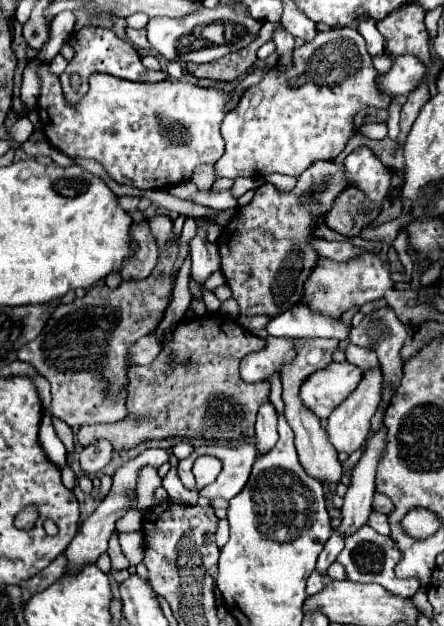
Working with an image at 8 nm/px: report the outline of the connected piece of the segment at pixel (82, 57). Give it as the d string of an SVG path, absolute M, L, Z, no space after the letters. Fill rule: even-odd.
M83 27L79 29L69 43L75 47L75 57L69 61L65 73L61 73L61 81L63 81L63 91L67 95L69 103L77 103L85 93L87 93L87 79L91 73L109 73L113 77L123 77L127 81L141 81L141 83L159 83L159 81L167 81L169 75L163 71L153 71L143 67L141 57L137 55L137 51L131 47L131 43L119 39L111 29L103 29L103 27ZM77 73L81 77L81 85L77 89L71 87L71 75Z

